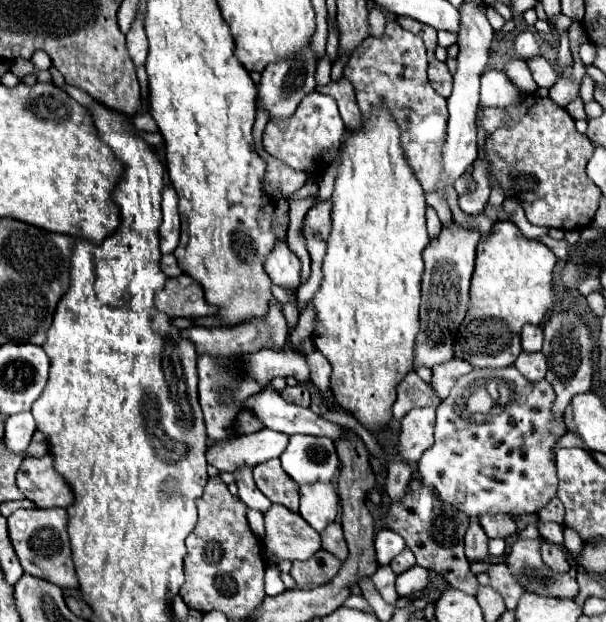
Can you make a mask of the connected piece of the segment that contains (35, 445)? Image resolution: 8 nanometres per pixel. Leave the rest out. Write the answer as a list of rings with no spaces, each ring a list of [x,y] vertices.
[[[37,430],[27,448],[27,456],[45,456],[45,454],[47,454],[47,442],[45,442],[45,436]]]

